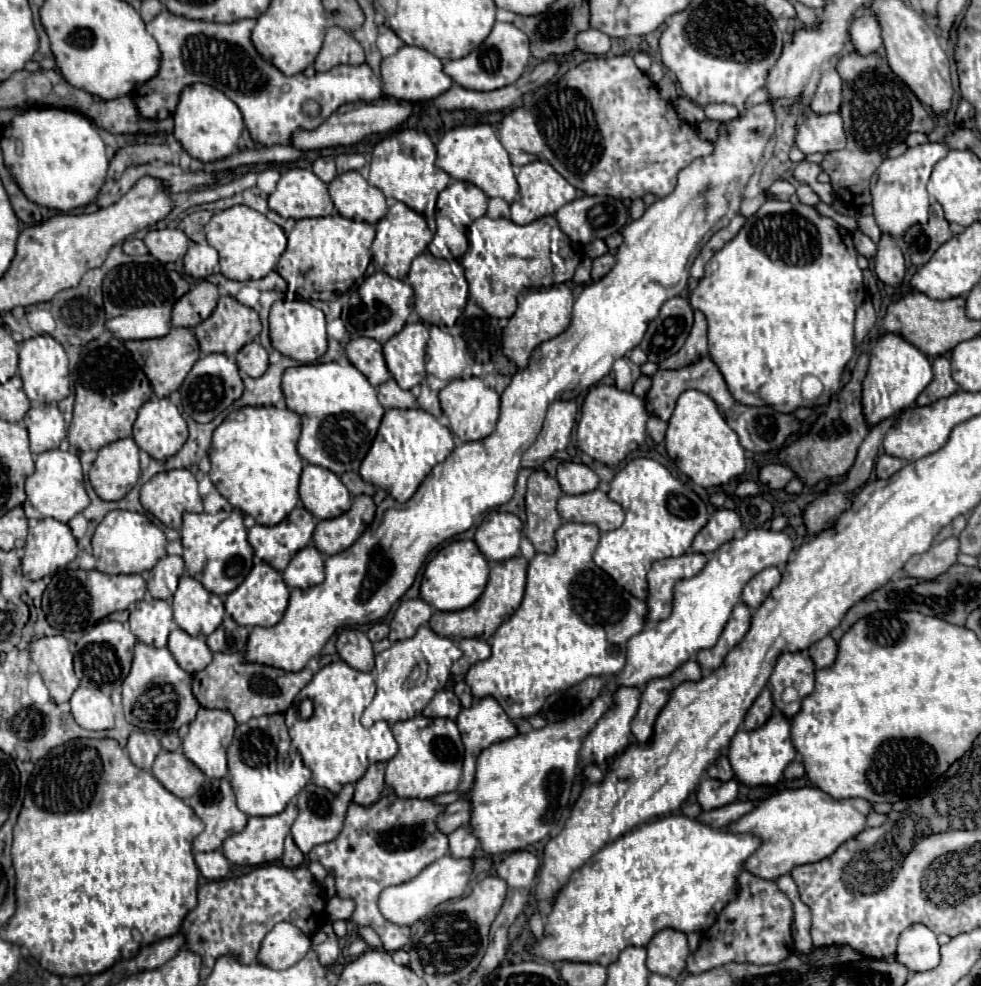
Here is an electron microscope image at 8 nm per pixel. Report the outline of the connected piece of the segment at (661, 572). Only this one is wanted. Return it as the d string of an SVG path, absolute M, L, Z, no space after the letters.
M687 552L679 558L665 558L665 560L653 562L651 570L647 572L649 614L645 614L645 620L649 624L669 618L675 582L681 578L695 576L697 572L703 570L705 562L707 562L707 556L697 552Z

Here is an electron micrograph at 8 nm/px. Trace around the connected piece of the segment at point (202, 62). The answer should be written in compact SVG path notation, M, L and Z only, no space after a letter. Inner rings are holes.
M163 8L161 14L147 24L147 32L157 40L161 50L161 68L155 78L133 92L139 112L145 118L167 118L175 112L181 90L189 84L203 82L221 90L239 106L253 140L263 146L273 146L289 144L297 128L317 128L331 112L347 102L373 102L383 96L381 82L367 64L341 64L327 72L317 72L313 78L307 78L305 74L285 76L255 50L251 42L253 26L255 20L237 20L231 24L189 20ZM307 100L315 100L319 104L317 116L303 112L303 102Z

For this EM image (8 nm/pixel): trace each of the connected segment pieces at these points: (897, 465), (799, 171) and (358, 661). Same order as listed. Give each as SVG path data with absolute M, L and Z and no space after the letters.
M881 454L881 456L875 460L875 472L877 472L877 478L889 478L889 476L893 476L897 470L901 470L901 466L903 466L903 462L901 462L899 458Z
M803 160L803 162L799 162L799 164L795 166L793 176L795 176L795 180L797 180L797 182L811 184L811 182L819 176L819 172L821 172L821 166L819 166L819 164L813 164L813 162Z
M345 628L339 636L337 636L337 654L341 656L343 662L347 662L349 666L353 666L355 670L361 672L371 672L375 666L375 656L371 650L371 642L365 636L365 632L357 630L357 628Z

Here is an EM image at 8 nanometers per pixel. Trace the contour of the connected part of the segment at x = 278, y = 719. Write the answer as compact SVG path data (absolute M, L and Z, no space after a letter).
M267 714L239 724L227 750L227 762L237 806L247 816L275 816L283 812L311 780L311 770L305 768L301 754L291 744L283 714Z

